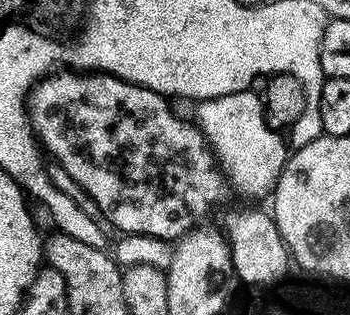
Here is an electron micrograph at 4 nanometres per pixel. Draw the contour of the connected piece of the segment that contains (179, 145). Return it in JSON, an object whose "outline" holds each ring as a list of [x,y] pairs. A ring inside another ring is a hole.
{"outline":[[[59,69],[44,75],[31,88],[27,113],[42,150],[61,164],[97,205],[101,205],[116,232],[178,241],[187,232],[196,230],[207,211],[213,210],[229,195],[229,184],[198,126],[178,119],[167,103],[170,102],[158,91],[101,71],[76,73],[71,69]]]}

